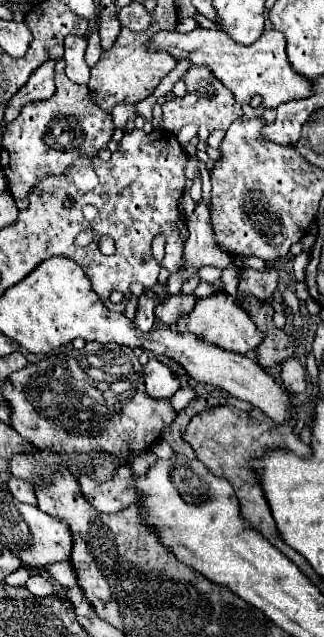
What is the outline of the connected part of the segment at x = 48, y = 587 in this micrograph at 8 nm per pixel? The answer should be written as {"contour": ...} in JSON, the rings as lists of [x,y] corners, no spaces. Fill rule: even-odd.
{"contour":[[[32,573],[24,587],[26,587],[32,595],[36,595],[36,597],[46,597],[46,595],[54,595],[54,593],[56,593],[54,587],[52,587],[52,583],[46,581],[46,577],[40,575],[40,573]]]}

